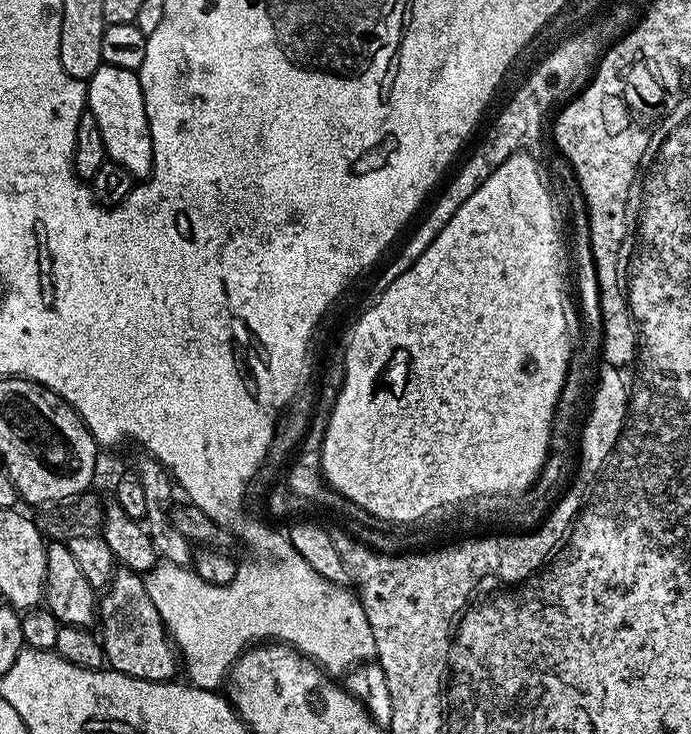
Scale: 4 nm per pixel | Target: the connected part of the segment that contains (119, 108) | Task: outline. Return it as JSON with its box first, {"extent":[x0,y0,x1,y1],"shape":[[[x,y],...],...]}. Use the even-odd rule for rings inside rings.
{"extent":[86,63,154,178],"shape":[[[103,63],[86,81],[86,108],[94,114],[108,159],[126,166],[133,178],[152,175],[154,142],[146,118],[143,83],[133,69]]]}

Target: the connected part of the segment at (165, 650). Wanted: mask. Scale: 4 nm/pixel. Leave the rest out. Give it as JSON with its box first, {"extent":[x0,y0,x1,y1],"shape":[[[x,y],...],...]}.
{"extent":[98,570,178,682],"shape":[[[120,570],[112,577],[98,600],[98,635],[107,667],[113,672],[150,682],[171,681],[178,672],[178,653],[154,602],[150,602],[141,573]]]}

